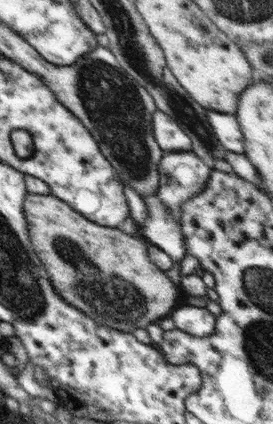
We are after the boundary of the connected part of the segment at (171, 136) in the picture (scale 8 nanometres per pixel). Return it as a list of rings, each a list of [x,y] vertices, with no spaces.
[[[155,110],[153,113],[152,131],[156,143],[164,152],[192,150],[192,140],[164,112]]]

